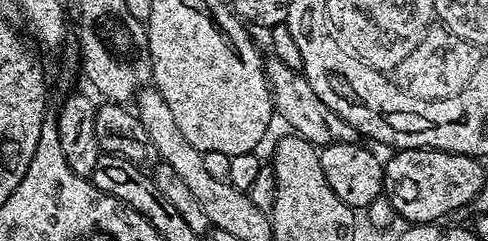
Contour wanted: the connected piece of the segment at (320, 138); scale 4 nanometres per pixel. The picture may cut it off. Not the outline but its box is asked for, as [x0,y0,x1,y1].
[264,55,358,147]

